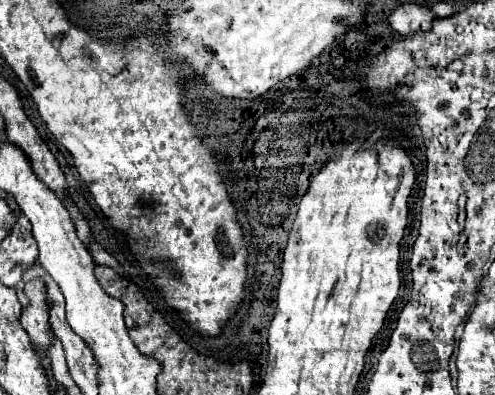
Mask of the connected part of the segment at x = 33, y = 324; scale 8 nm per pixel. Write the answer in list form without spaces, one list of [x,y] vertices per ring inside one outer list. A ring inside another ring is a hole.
[[[30,281],[24,285],[26,295],[30,297],[30,307],[22,311],[20,323],[28,331],[32,343],[40,353],[48,351],[48,345],[52,341],[50,325],[48,325],[48,305],[46,305],[46,293],[44,293],[44,283],[42,281]]]

